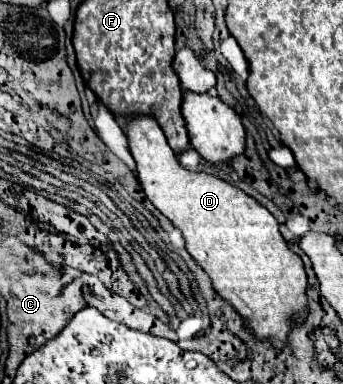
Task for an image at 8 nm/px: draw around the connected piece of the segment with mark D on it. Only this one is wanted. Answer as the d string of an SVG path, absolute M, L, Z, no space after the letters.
M133 117L127 123L127 139L131 155L137 163L137 179L141 189L145 191L147 199L181 231L185 249L211 277L211 285L217 295L243 317L243 325L251 329L257 339L269 341L275 345L275 349L283 349L289 343L289 333L297 321L303 323L307 319L307 275L301 257L289 251L285 239L281 237L277 219L261 203L257 203L241 189L229 185L227 181L183 169L153 117Z

